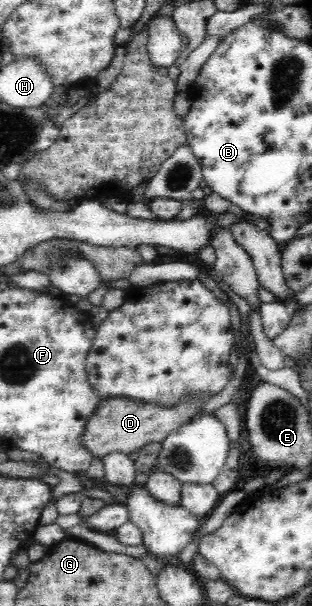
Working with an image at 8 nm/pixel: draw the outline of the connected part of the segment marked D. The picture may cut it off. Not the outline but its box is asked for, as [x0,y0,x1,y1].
[80,397,202,460]

